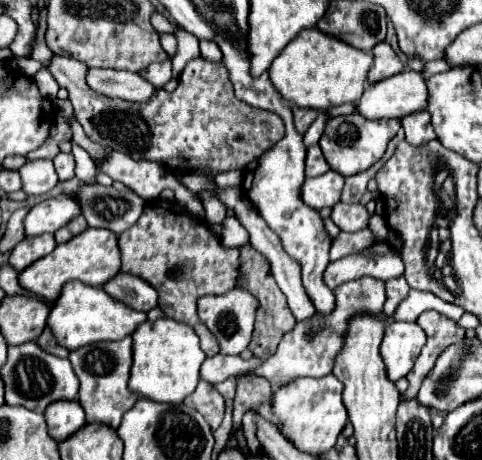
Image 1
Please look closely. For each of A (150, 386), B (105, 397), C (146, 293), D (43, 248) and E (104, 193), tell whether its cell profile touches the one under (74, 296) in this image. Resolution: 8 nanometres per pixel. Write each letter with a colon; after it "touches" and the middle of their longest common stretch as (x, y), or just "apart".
A: touches (138, 327)
B: touches (101, 341)
C: touches (121, 302)
D: apart
E: apart

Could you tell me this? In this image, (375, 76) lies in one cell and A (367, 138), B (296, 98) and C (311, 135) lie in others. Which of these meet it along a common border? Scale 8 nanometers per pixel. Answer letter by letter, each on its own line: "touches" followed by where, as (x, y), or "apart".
A: apart
B: touches (370, 67)
C: apart

